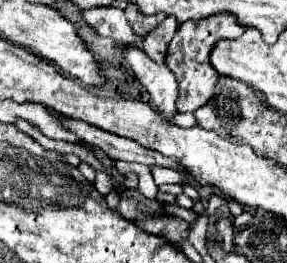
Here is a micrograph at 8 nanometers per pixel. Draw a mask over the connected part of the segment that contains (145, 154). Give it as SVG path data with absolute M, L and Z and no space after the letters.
M58 115L62 127L66 127L66 131L78 135L78 139L88 141L90 145L100 147L104 153L108 153L114 161L138 161L144 165L162 165L162 167L172 167L178 169L178 165L174 163L174 159L166 159L164 155L158 155L156 151L150 151L142 145L138 145L136 141L124 139L120 135L112 135L108 131L102 131L90 123L82 123L78 119L70 119L64 115Z

